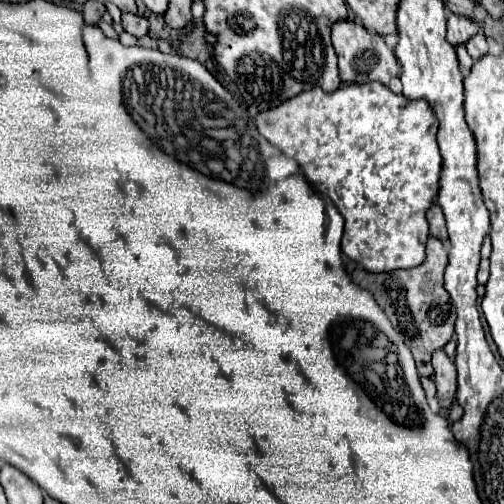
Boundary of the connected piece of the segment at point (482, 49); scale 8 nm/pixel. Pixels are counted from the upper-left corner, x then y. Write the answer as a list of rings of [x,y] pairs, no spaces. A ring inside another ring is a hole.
[[[477,33],[475,37],[469,37],[465,45],[467,45],[467,51],[469,51],[469,55],[473,59],[479,59],[479,57],[483,57],[487,53],[487,41],[485,41],[483,33]]]

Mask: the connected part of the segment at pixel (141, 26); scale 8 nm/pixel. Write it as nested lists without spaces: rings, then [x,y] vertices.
[[[127,13],[127,15],[121,17],[121,23],[123,23],[123,29],[125,29],[127,33],[135,35],[135,37],[143,37],[143,35],[147,35],[147,31],[149,31],[147,19],[143,19],[143,17],[139,17],[139,15]]]

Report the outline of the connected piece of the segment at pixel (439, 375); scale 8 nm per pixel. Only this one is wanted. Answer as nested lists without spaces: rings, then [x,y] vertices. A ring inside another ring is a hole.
[[[443,349],[433,353],[433,367],[435,367],[435,385],[437,385],[437,399],[443,409],[451,407],[457,393],[457,369],[453,359],[445,355]]]

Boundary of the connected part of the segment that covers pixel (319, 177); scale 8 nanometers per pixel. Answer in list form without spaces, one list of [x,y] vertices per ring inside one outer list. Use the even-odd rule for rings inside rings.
[[[379,81],[343,85],[333,93],[313,87],[271,111],[259,113],[255,125],[271,145],[277,145],[287,157],[299,163],[307,181],[317,191],[329,195],[337,205],[345,219],[341,251],[349,259],[371,273],[409,269],[423,263],[425,243],[429,239],[425,215],[439,193],[439,173],[443,163],[437,145],[439,121],[427,101],[411,101],[405,95],[395,95]]]

